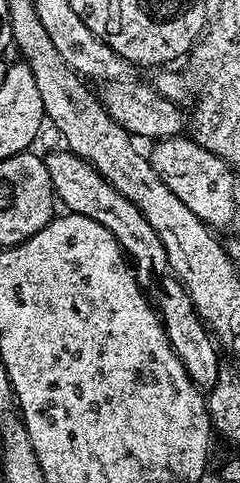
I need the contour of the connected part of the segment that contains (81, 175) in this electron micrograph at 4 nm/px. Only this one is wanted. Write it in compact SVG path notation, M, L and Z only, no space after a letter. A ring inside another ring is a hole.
M59 149L45 156L48 177L52 177L54 194L57 202L62 203L67 212L92 217L92 221L100 221L108 233L116 237L123 252L132 264L132 270L140 289L151 305L154 306L166 330L168 341L180 357L188 377L200 389L215 387L218 383L218 351L214 348L215 340L208 330L207 324L194 309L194 302L184 289L184 285L174 275L168 261L168 253L164 253L164 245L160 245L160 237L156 237L156 229L148 225L144 213L136 209L132 201L116 191L112 184L96 170L88 161L84 161L71 151ZM211 339L211 340L210 340ZM214 342L214 343L213 343Z

